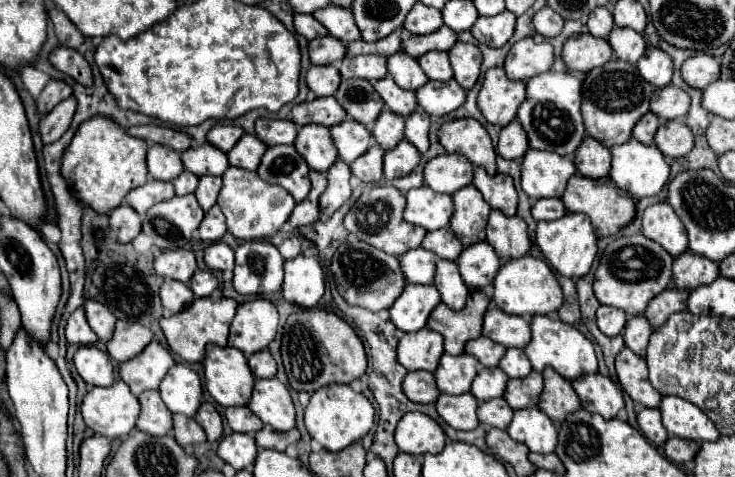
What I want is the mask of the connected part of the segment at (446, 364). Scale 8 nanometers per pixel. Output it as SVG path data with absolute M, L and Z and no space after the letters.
M444 353L434 377L442 393L460 395L460 393L470 391L470 385L476 373L478 373L478 359L474 355Z

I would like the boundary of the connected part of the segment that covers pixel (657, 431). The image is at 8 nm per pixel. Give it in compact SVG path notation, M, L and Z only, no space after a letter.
M642 409L638 413L638 425L640 425L642 433L646 435L646 439L654 445L662 445L668 439L668 433L662 425L658 409Z

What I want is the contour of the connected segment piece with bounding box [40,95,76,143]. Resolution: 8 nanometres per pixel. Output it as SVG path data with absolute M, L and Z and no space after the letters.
M70 95L66 101L60 101L40 121L40 135L42 135L44 143L54 143L62 137L62 133L66 133L66 129L70 127L70 121L74 117L74 109L76 109L76 101L74 101L74 95Z

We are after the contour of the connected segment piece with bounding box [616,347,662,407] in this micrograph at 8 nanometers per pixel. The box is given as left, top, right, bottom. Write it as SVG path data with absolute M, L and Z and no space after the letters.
M622 349L616 357L616 375L622 389L644 407L658 407L662 395L650 385L648 381L648 367L646 361L634 355L630 349Z

